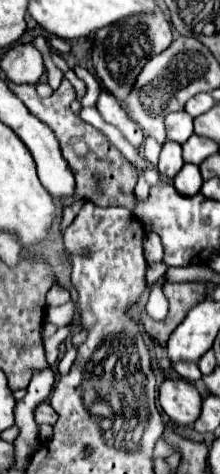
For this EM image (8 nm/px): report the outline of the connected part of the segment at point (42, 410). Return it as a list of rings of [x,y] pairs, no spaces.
[[[40,403],[40,405],[36,407],[36,411],[34,411],[34,417],[36,417],[36,423],[38,423],[38,425],[42,425],[42,423],[54,425],[56,419],[58,419],[56,411],[54,411],[48,403]]]

